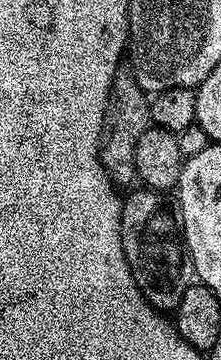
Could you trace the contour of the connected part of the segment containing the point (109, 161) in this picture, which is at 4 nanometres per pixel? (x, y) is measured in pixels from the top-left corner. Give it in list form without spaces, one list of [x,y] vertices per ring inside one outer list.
[[[119,70],[110,86],[110,96],[106,99],[106,112],[102,122],[102,142],[98,145],[98,156],[104,165],[110,182],[115,185],[135,182],[136,141],[152,126],[150,121],[151,100],[143,91],[129,70]]]

